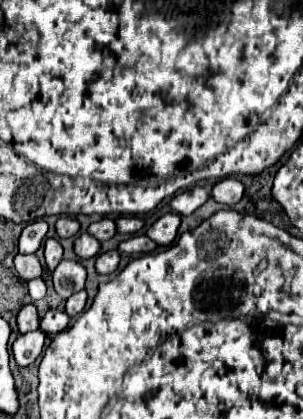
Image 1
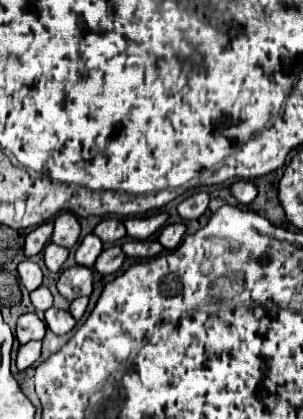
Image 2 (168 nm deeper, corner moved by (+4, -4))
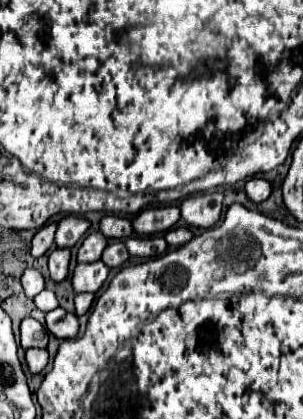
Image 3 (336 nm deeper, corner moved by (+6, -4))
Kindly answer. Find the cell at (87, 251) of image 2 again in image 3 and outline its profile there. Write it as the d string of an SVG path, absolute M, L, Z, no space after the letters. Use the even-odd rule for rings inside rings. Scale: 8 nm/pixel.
M99 231L89 233L77 251L77 261L79 263L93 263L93 261L101 259L105 245L107 245L107 239L103 237L103 233L99 233Z

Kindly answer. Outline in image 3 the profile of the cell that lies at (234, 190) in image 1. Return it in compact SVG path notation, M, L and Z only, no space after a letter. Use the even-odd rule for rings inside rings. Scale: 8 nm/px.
M249 179L249 181L245 183L245 193L247 193L247 197L249 197L251 201L261 203L261 201L265 201L265 199L269 197L271 185L269 185L265 179Z

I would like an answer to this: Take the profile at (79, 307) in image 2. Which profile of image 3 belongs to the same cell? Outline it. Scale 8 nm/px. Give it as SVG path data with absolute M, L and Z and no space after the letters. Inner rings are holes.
M79 293L75 295L75 313L81 317L83 313L87 313L87 309L91 307L95 295L93 293Z

